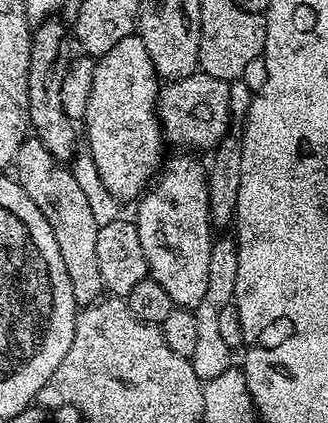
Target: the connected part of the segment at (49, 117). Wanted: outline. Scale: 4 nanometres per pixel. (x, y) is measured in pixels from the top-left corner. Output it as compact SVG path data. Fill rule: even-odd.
M53 17L37 24L33 28L30 40L30 60L28 61L28 113L29 130L33 138L39 139L64 164L69 164L80 151L80 131L75 120L64 113L60 105L60 88L64 85L64 73L68 73L72 58L72 35L67 24L61 18ZM79 143L79 146L78 146Z

